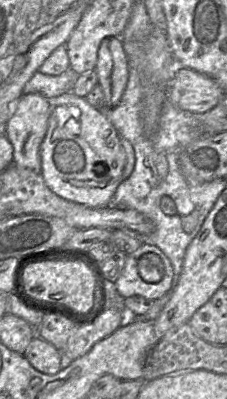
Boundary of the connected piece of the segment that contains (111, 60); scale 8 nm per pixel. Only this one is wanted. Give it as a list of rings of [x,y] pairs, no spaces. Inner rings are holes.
[[[108,37],[101,42],[94,70],[105,95],[104,106],[118,106],[129,80],[129,61],[120,37]]]

